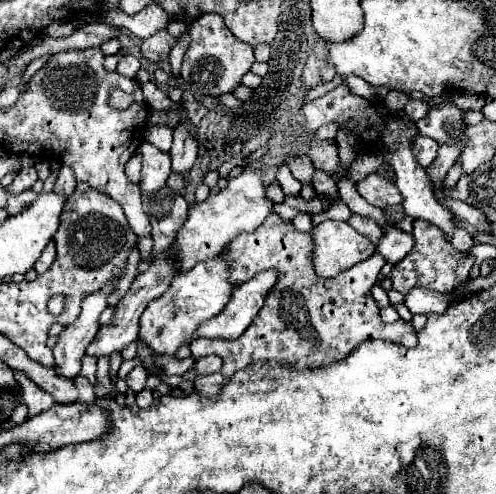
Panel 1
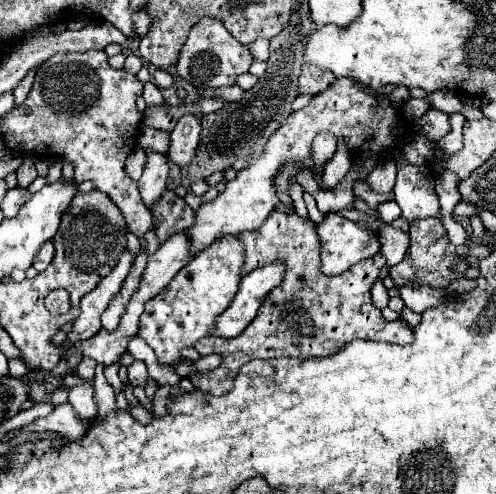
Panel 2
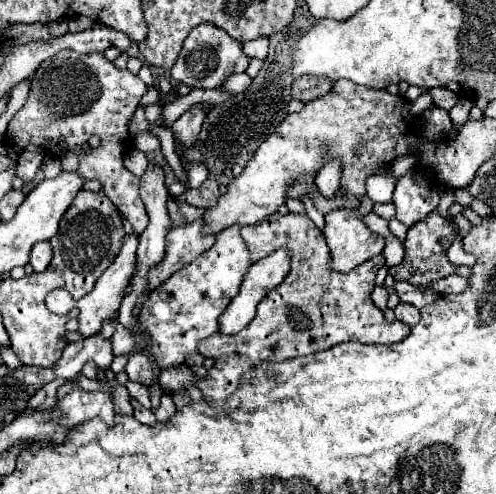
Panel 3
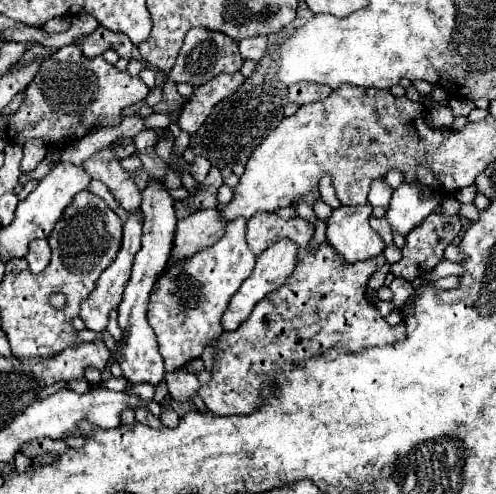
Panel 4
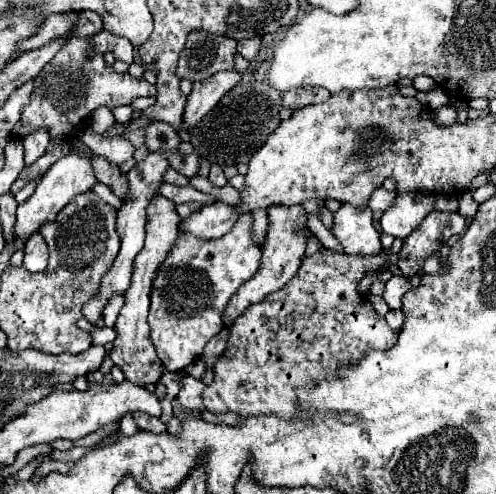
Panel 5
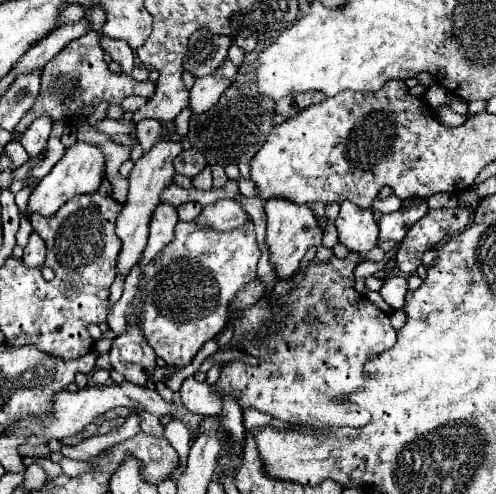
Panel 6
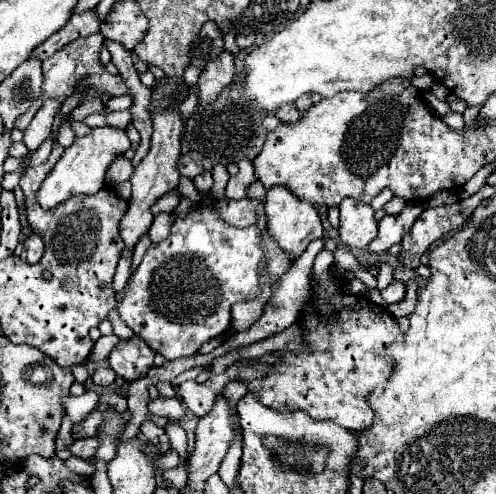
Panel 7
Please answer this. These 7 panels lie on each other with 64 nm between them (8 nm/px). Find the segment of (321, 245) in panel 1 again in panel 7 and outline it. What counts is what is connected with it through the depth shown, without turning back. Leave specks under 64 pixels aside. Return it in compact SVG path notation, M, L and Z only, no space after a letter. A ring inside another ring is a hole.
M346 198L340 204L340 240L348 248L364 250L376 238L378 222L374 218L372 206L360 204L358 200Z

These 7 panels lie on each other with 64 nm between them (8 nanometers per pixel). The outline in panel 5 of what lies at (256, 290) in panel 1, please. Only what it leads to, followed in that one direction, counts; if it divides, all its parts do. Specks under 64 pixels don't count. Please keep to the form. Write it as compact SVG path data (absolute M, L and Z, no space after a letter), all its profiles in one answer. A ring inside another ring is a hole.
M272 206L268 208L268 220L270 220L270 230L266 236L266 242L262 246L262 260L260 260L260 268L256 270L256 276L252 276L252 280L246 280L238 292L232 296L232 300L228 302L228 308L224 310L224 326L232 326L234 320L254 302L264 300L264 296L268 296L274 290L280 290L300 268L304 250L306 250L306 240L312 234L306 228L306 212L302 206Z

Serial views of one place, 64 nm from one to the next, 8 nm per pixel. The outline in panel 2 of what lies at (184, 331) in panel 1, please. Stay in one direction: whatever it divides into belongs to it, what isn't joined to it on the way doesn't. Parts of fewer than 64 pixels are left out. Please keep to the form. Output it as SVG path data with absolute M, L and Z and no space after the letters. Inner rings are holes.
M224 236L208 250L196 254L192 262L172 278L164 292L146 302L140 316L138 336L152 346L160 364L176 364L182 348L190 348L196 340L212 330L214 318L228 308L238 290L242 262L244 250L240 240L236 236Z

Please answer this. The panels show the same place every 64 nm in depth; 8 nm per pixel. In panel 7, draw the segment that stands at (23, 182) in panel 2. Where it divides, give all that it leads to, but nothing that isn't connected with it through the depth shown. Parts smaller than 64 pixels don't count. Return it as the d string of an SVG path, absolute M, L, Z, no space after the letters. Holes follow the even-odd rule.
M46 100L44 106L40 108L40 112L34 116L34 120L30 122L30 126L24 130L24 138L22 142L26 144L26 148L30 152L38 150L38 146L50 136L52 130L52 122L56 112L60 110L60 104L56 100Z

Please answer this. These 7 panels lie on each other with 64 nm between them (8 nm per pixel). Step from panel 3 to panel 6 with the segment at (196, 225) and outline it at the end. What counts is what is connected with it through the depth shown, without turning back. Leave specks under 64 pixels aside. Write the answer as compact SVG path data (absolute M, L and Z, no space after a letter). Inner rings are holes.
M226 198L226 200L218 200L216 204L204 206L204 210L196 218L196 222L200 224L200 228L230 232L234 228L240 228L244 224L246 216L248 214L240 208L240 204L236 200Z

